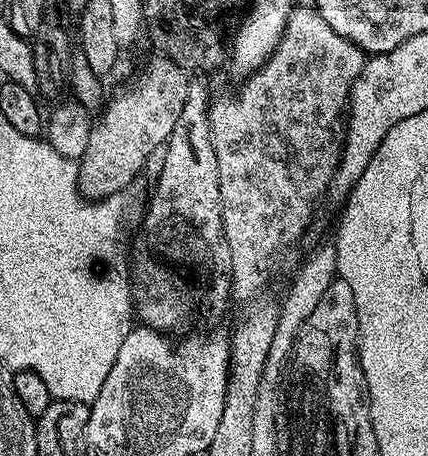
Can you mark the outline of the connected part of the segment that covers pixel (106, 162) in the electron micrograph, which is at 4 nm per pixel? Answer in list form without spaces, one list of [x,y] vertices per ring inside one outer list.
[[[155,56],[143,66],[139,79],[131,86],[131,91],[120,102],[115,102],[107,110],[103,119],[96,121],[89,132],[89,145],[85,147],[85,156],[77,161],[79,164],[79,191],[84,198],[98,200],[122,195],[123,189],[143,170],[143,165],[151,158],[151,153],[170,138],[173,128],[177,124],[177,116],[181,116],[181,108],[185,108],[185,96],[189,75],[167,56]]]

